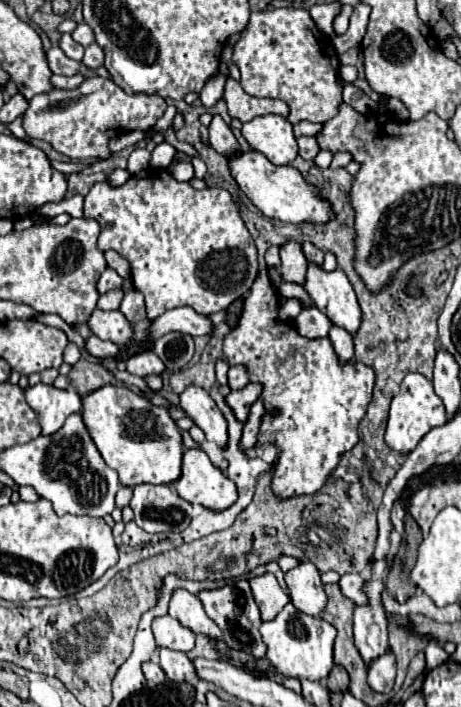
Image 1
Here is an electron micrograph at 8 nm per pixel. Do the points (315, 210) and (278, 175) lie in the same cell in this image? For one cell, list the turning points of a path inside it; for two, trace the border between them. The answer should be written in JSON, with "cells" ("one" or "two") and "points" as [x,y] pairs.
{"cells":"one","points":[[318,206],[295,189]]}

